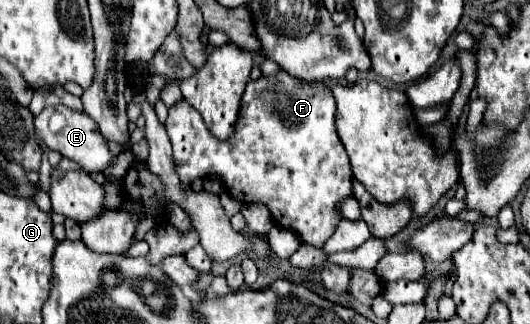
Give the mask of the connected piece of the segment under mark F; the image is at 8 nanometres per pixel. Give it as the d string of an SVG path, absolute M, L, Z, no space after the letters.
M282 71L276 77L260 77L256 81L250 81L242 95L234 135L226 141L212 137L200 113L192 105L188 105L186 99L180 99L168 109L166 131L174 149L174 169L182 181L184 191L192 189L192 183L196 179L218 175L234 199L244 205L266 205L274 221L280 227L296 231L304 243L322 247L324 241L332 237L340 221L336 207L342 199L352 195L352 169L344 145L340 143L334 127L334 97L324 83L306 83Z

